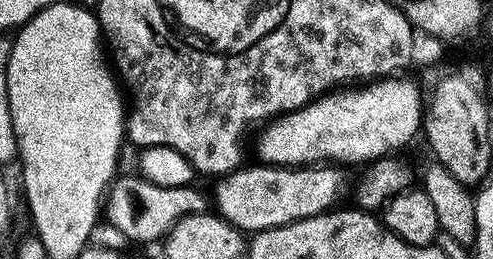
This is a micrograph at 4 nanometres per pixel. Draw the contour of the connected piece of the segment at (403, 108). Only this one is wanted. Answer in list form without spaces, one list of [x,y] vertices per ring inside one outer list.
[[[390,77],[360,89],[341,89],[310,102],[294,115],[270,122],[257,143],[260,162],[274,167],[308,167],[372,164],[392,156],[423,131],[423,91],[405,78],[409,77]]]

